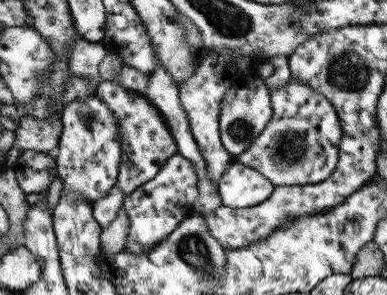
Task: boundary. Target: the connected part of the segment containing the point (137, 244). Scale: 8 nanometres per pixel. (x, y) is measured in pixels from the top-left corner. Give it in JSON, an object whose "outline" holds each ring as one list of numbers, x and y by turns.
{"outline":[[176,154,169,157,155,178,143,183,135,192,125,195,123,207,130,225,126,247,131,253,143,252,146,255,183,219,193,214,193,205,198,196,197,181,193,163]]}

